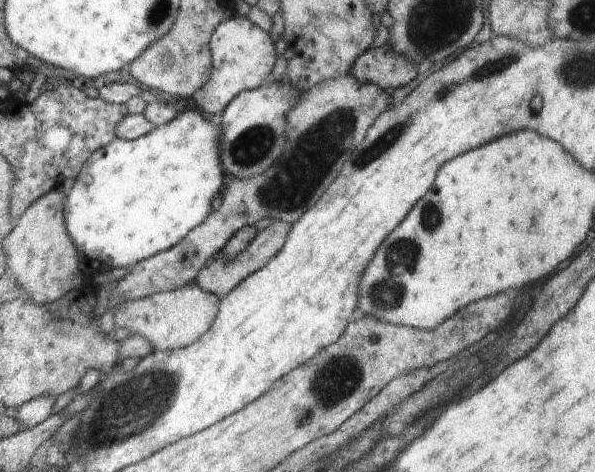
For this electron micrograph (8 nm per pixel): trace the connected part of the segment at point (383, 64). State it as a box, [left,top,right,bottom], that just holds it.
[348,43,417,90]

